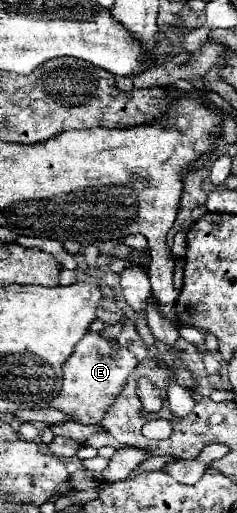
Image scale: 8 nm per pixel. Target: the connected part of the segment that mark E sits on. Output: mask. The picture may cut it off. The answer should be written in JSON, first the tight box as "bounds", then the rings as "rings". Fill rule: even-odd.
{"bounds":[52,333,138,425],"rings":[[[86,333],[74,347],[74,353],[64,363],[64,383],[60,395],[52,401],[52,407],[66,411],[74,421],[82,425],[98,425],[104,407],[112,403],[112,395],[124,387],[124,379],[138,365],[132,351],[122,347],[118,341],[106,339],[102,333]]]}

